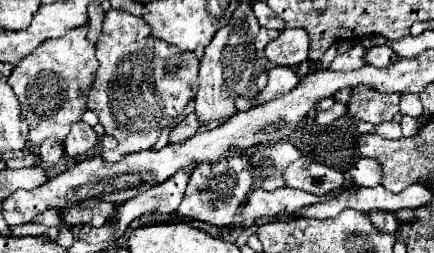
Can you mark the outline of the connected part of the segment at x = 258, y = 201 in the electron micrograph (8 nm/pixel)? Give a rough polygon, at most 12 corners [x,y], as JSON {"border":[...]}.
{"border":[[283,187],[255,189],[241,205],[243,221],[291,213],[329,199]]}

